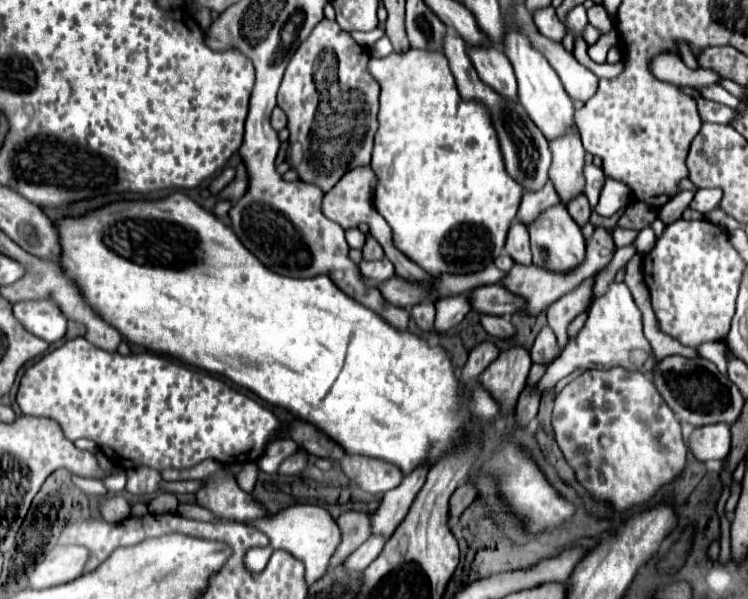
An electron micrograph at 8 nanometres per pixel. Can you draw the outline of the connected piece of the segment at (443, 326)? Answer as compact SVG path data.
M466 295L438 299L436 301L436 325L434 325L434 331L438 335L446 333L450 327L458 325L468 311L470 311L470 301L468 301Z

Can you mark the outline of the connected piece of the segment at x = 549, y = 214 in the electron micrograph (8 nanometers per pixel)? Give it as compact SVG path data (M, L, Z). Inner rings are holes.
M554 205L542 215L538 215L536 221L528 227L528 233L536 267L542 267L552 273L568 273L582 265L586 259L586 239L574 219L570 219L566 207L562 205Z

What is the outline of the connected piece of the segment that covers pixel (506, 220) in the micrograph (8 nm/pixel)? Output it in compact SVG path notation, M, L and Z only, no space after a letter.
M410 49L404 55L392 53L384 59L370 59L370 73L382 87L380 129L370 163L378 179L374 207L390 225L394 247L432 277L444 273L468 275L486 269L502 253L522 199L522 187L504 169L498 137L486 107L460 99L444 55L426 55L426 51L418 49Z

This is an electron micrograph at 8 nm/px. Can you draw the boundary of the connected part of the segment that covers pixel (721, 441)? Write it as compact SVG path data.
M726 423L696 427L688 439L688 447L698 461L722 461L730 451L730 427Z

